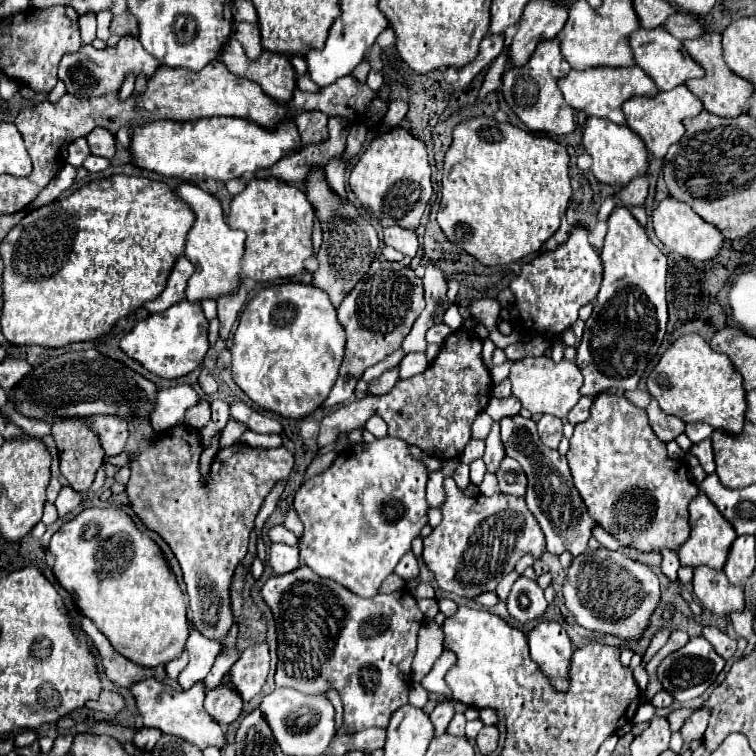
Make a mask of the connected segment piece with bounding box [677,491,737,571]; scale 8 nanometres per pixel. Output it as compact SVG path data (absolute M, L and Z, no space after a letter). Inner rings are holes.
M699 491L699 495L689 503L689 525L691 525L691 535L689 539L681 545L681 549L677 551L681 565L689 565L689 567L699 567L699 565L707 565L711 569L721 571L725 565L725 557L729 553L729 545L735 541L737 533L733 529L733 525L729 525L729 521L725 517L721 517L721 513L717 513L717 507L707 499L705 493Z

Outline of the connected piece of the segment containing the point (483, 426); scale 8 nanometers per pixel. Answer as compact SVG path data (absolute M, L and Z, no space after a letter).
M485 411L479 413L471 425L471 439L487 439L491 425L493 425L493 419Z

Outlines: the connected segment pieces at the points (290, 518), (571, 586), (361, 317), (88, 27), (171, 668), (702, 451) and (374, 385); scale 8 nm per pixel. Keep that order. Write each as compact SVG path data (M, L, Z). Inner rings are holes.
M291 507L289 509L289 513L287 513L287 519L285 519L285 523L283 523L291 533L295 533L295 537L297 539L301 539L301 535L303 535L303 525L301 525L301 521L299 521L299 517L297 517L297 513L295 513L295 509Z
M601 547L571 563L563 585L563 597L567 609L581 627L619 637L621 641L639 641L659 605L659 579L649 565L633 561L623 551Z
M377 257L371 263L369 273L337 307L339 323L347 333L347 349L341 363L341 375L361 379L367 367L401 349L401 341L409 335L421 309L425 309L423 285L411 267L403 263L389 263Z
M87 13L85 17L79 19L79 27L81 27L81 37L83 37L83 43L91 43L95 39L95 15L93 13Z
M185 651L179 659L173 659L171 663L165 665L165 669L167 669L167 677L169 677L169 679L177 679L177 675L187 667L187 663L189 663L189 655L187 655L187 651Z
M703 439L701 443L695 443L690 451L701 463L705 473L715 473L715 461L713 461L713 449L711 449L711 439Z
M399 369L387 371L383 377L369 383L369 395L383 395L393 389L393 385L399 381Z

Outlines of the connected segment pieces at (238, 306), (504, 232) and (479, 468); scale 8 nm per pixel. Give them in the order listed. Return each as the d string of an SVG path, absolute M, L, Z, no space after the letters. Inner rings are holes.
M237 289L235 297L223 297L221 301L217 301L217 319L219 319L219 337L227 339L231 333L231 327L237 319L237 315L241 313L243 305L247 301L247 293L245 289Z
M475 117L475 119L469 119L461 125L455 127L453 131L453 143L445 155L445 163L443 163L443 179L441 179L441 203L439 203L439 213L437 213L437 223L439 227L443 229L443 233L447 235L447 239L451 243L455 243L457 247L461 247L463 251L467 251L469 255L473 255L479 263L483 265L505 265L505 263L513 263L513 261L519 261L523 259L525 255L529 253L537 253L543 243L559 229L559 221L561 221L561 215L565 213L567 205L569 205L569 199L571 199L571 185L569 185L569 177L567 177L567 167L569 167L569 155L567 155L567 149L563 145L559 145L557 141L549 139L549 137L541 137L541 135L533 135L533 133L527 133L511 123L499 123L491 117Z
M475 459L469 467L471 467L471 483L479 485L483 481L483 475L485 475L485 463L483 463L483 459Z

